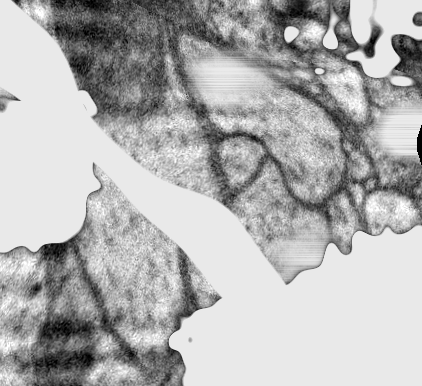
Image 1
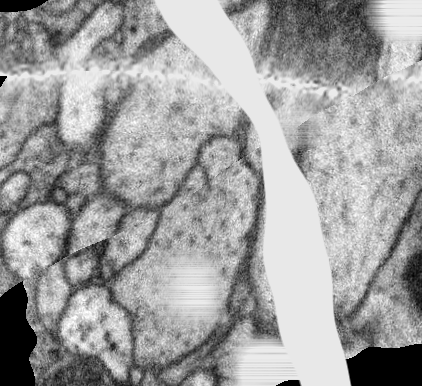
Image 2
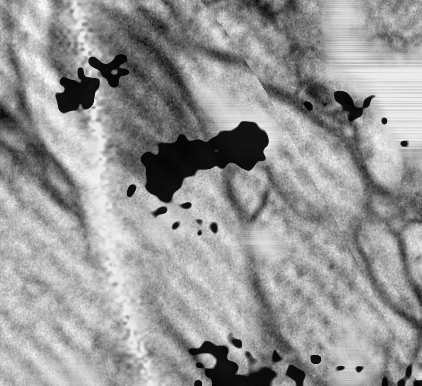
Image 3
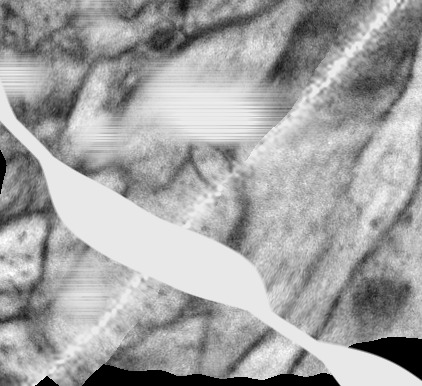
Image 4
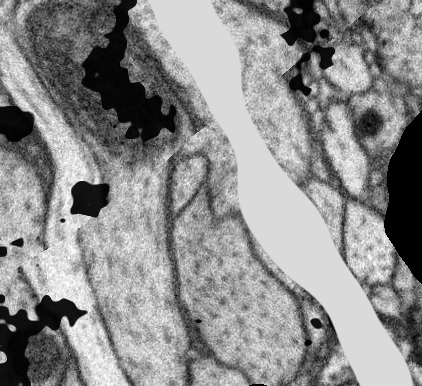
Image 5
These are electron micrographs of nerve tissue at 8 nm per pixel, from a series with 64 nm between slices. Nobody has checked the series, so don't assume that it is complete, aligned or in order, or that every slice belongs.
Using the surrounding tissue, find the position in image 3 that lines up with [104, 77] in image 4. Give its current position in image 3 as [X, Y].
[377, 129]

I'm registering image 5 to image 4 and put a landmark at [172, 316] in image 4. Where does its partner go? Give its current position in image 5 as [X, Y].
[217, 358]

